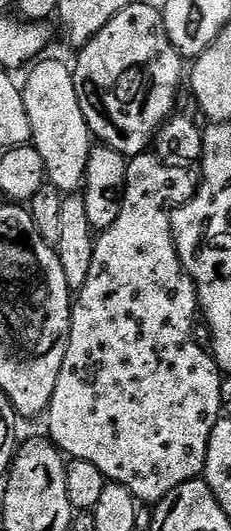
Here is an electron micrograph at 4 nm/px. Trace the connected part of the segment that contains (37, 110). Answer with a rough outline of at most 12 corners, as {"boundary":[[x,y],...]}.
{"boundary":[[35,62],[20,90],[49,186],[85,184],[92,136],[71,64]]}

